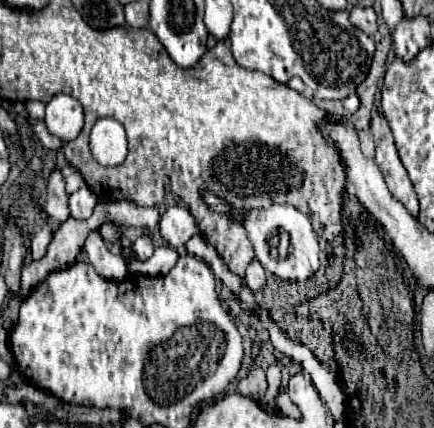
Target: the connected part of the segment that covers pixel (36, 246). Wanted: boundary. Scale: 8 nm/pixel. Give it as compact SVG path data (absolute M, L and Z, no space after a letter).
M47 223L43 225L43 229L33 237L31 241L31 257L37 261L41 259L45 253L47 253L47 245L51 243L51 237L53 235L47 235Z

